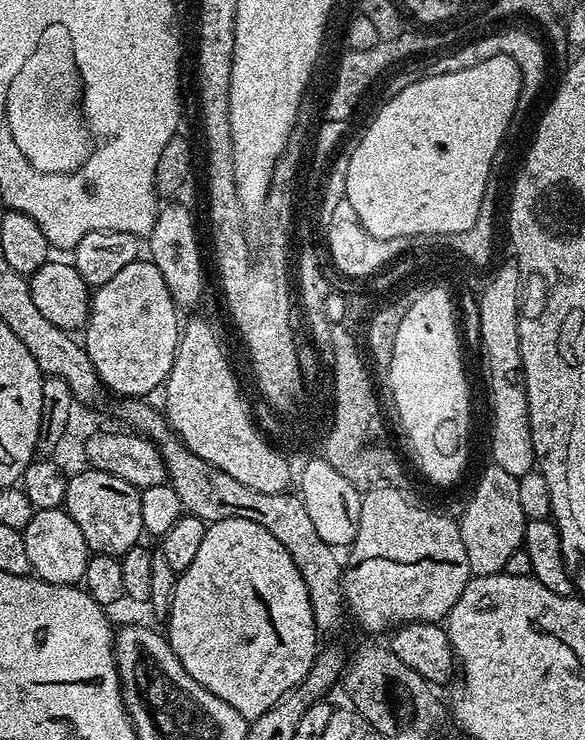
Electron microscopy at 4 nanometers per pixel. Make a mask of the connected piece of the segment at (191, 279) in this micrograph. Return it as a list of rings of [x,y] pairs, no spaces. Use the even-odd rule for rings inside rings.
[[[168,202],[168,204],[159,209],[156,213],[156,221],[154,222],[154,226],[152,227],[152,231],[148,233],[146,237],[146,252],[147,255],[150,257],[151,262],[154,266],[158,266],[158,270],[162,270],[162,278],[166,278],[166,286],[170,290],[170,294],[172,295],[172,301],[177,306],[177,309],[184,310],[184,308],[192,308],[195,306],[196,303],[199,302],[200,299],[204,296],[204,260],[200,257],[200,240],[196,237],[196,224],[192,221],[192,212],[188,208],[183,208],[180,204],[172,204],[176,202]]]

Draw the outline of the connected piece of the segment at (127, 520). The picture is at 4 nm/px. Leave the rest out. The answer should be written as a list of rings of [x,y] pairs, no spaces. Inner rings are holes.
[[[91,466],[85,469],[85,472],[80,472],[77,476],[68,476],[66,498],[62,507],[70,514],[70,518],[74,518],[78,530],[82,530],[82,538],[86,538],[89,553],[122,557],[126,550],[141,543],[145,535],[142,526],[141,489],[130,486],[130,482],[122,482],[122,478],[114,478],[114,474],[100,472]]]

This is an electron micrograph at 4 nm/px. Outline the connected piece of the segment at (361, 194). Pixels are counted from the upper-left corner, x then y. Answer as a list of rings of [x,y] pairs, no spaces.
[[[506,54],[491,56],[486,58],[486,62],[478,62],[478,66],[470,66],[466,70],[454,70],[450,74],[438,74],[437,76],[421,75],[419,79],[405,83],[403,85],[405,88],[397,96],[390,97],[377,110],[376,117],[369,122],[368,129],[361,134],[356,148],[354,144],[350,152],[349,165],[346,167],[344,194],[350,206],[354,206],[354,214],[364,218],[364,224],[367,228],[372,228],[373,233],[376,232],[375,236],[404,236],[404,232],[446,232],[450,235],[458,234],[459,228],[468,228],[468,224],[472,224],[472,216],[479,214],[488,176],[492,174],[491,163],[494,161],[494,154],[497,153],[499,144],[504,140],[511,115],[519,106],[520,89],[524,87],[524,79],[518,70],[518,62],[514,62],[514,58]]]

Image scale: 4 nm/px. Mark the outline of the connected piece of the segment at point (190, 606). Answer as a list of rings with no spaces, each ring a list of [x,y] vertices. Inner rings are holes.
[[[226,518],[211,521],[208,524],[206,538],[202,538],[202,546],[198,549],[194,562],[190,562],[190,566],[186,566],[186,570],[176,577],[176,585],[172,591],[172,605],[168,607],[166,623],[168,623],[168,632],[166,631],[168,645],[174,650],[178,662],[182,662],[186,674],[190,674],[190,678],[194,678],[198,686],[222,698],[226,706],[234,706],[234,710],[238,710],[238,714],[242,714],[242,718],[249,722],[266,714],[270,706],[277,704],[289,690],[298,687],[302,678],[306,678],[306,674],[312,669],[312,663],[316,661],[318,633],[310,606],[310,594],[306,590],[306,582],[302,582],[302,574],[298,574],[298,566],[294,566],[294,558],[286,554],[286,546],[282,546],[282,542],[278,542],[278,538],[270,534],[270,530],[258,526],[258,522],[250,518]]]

